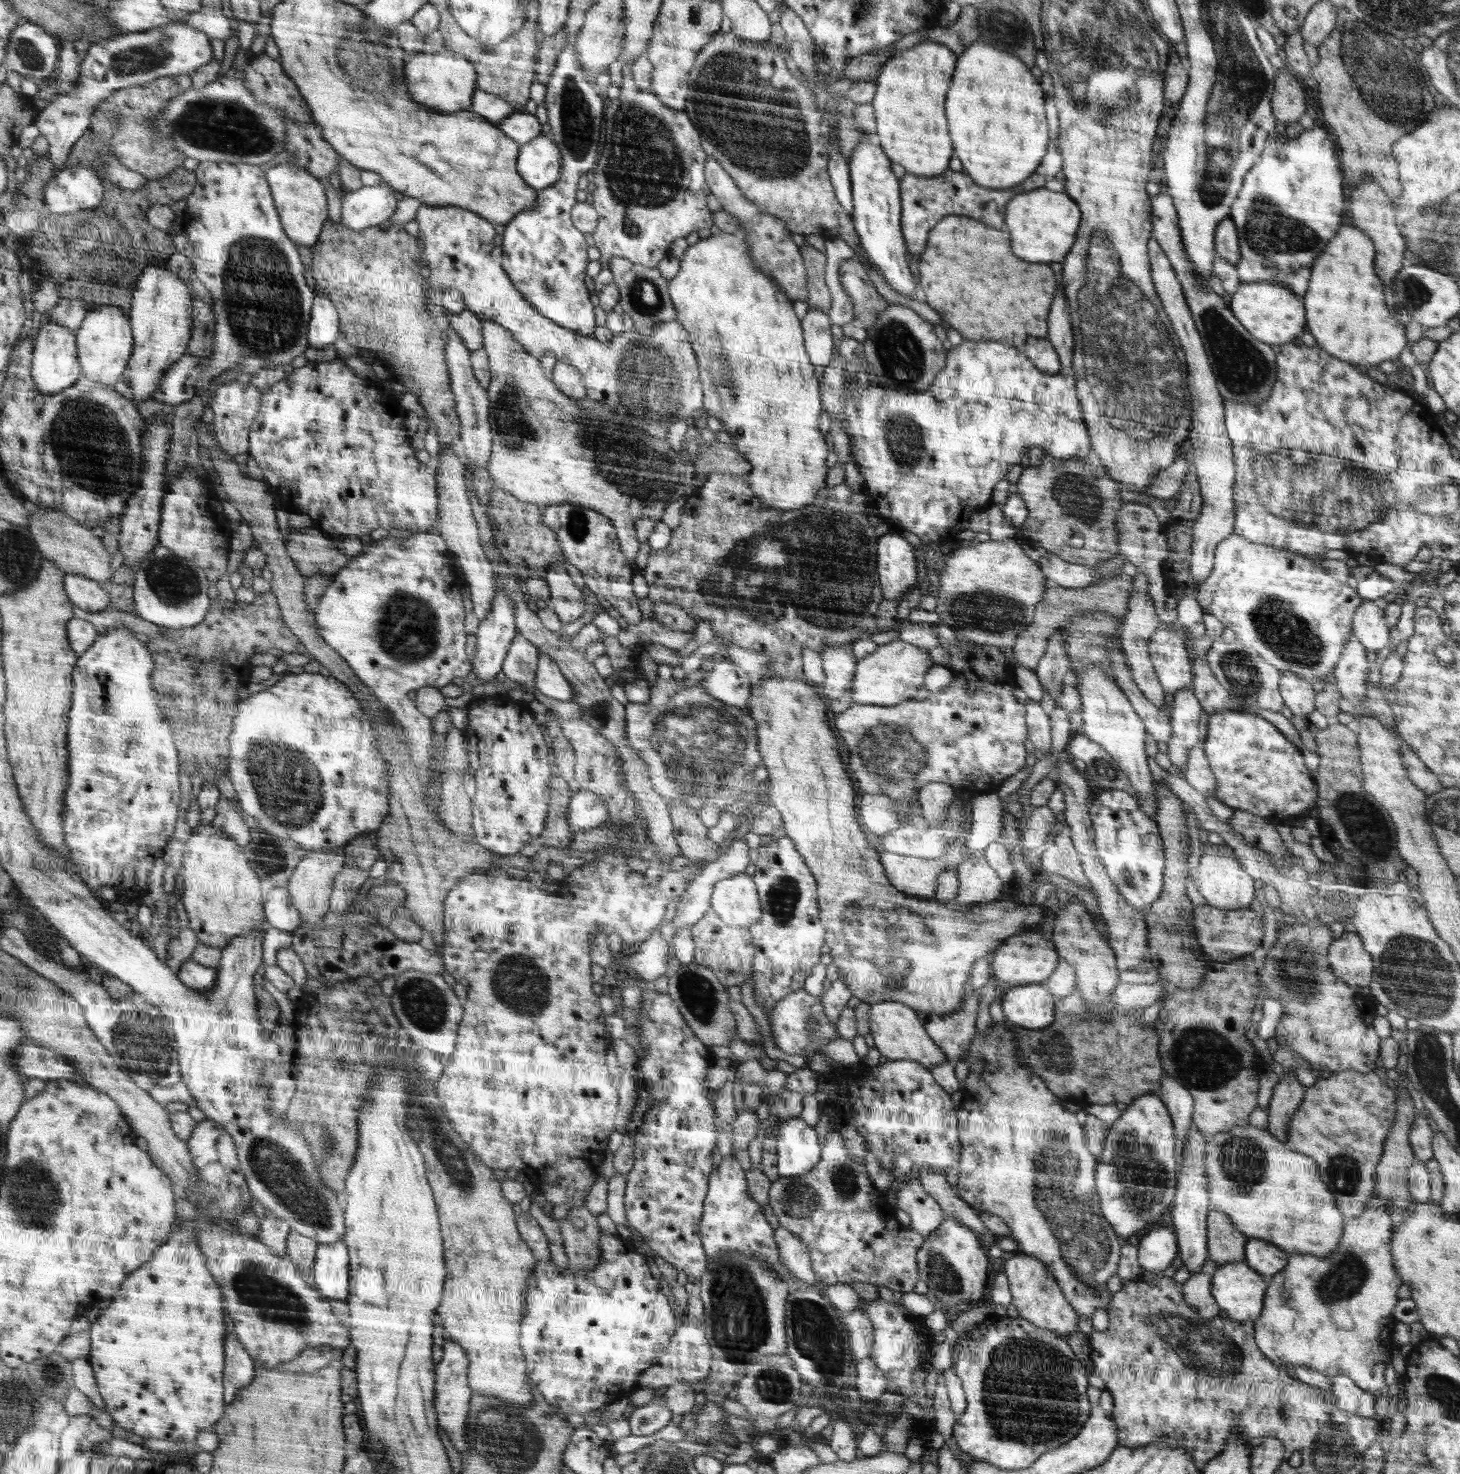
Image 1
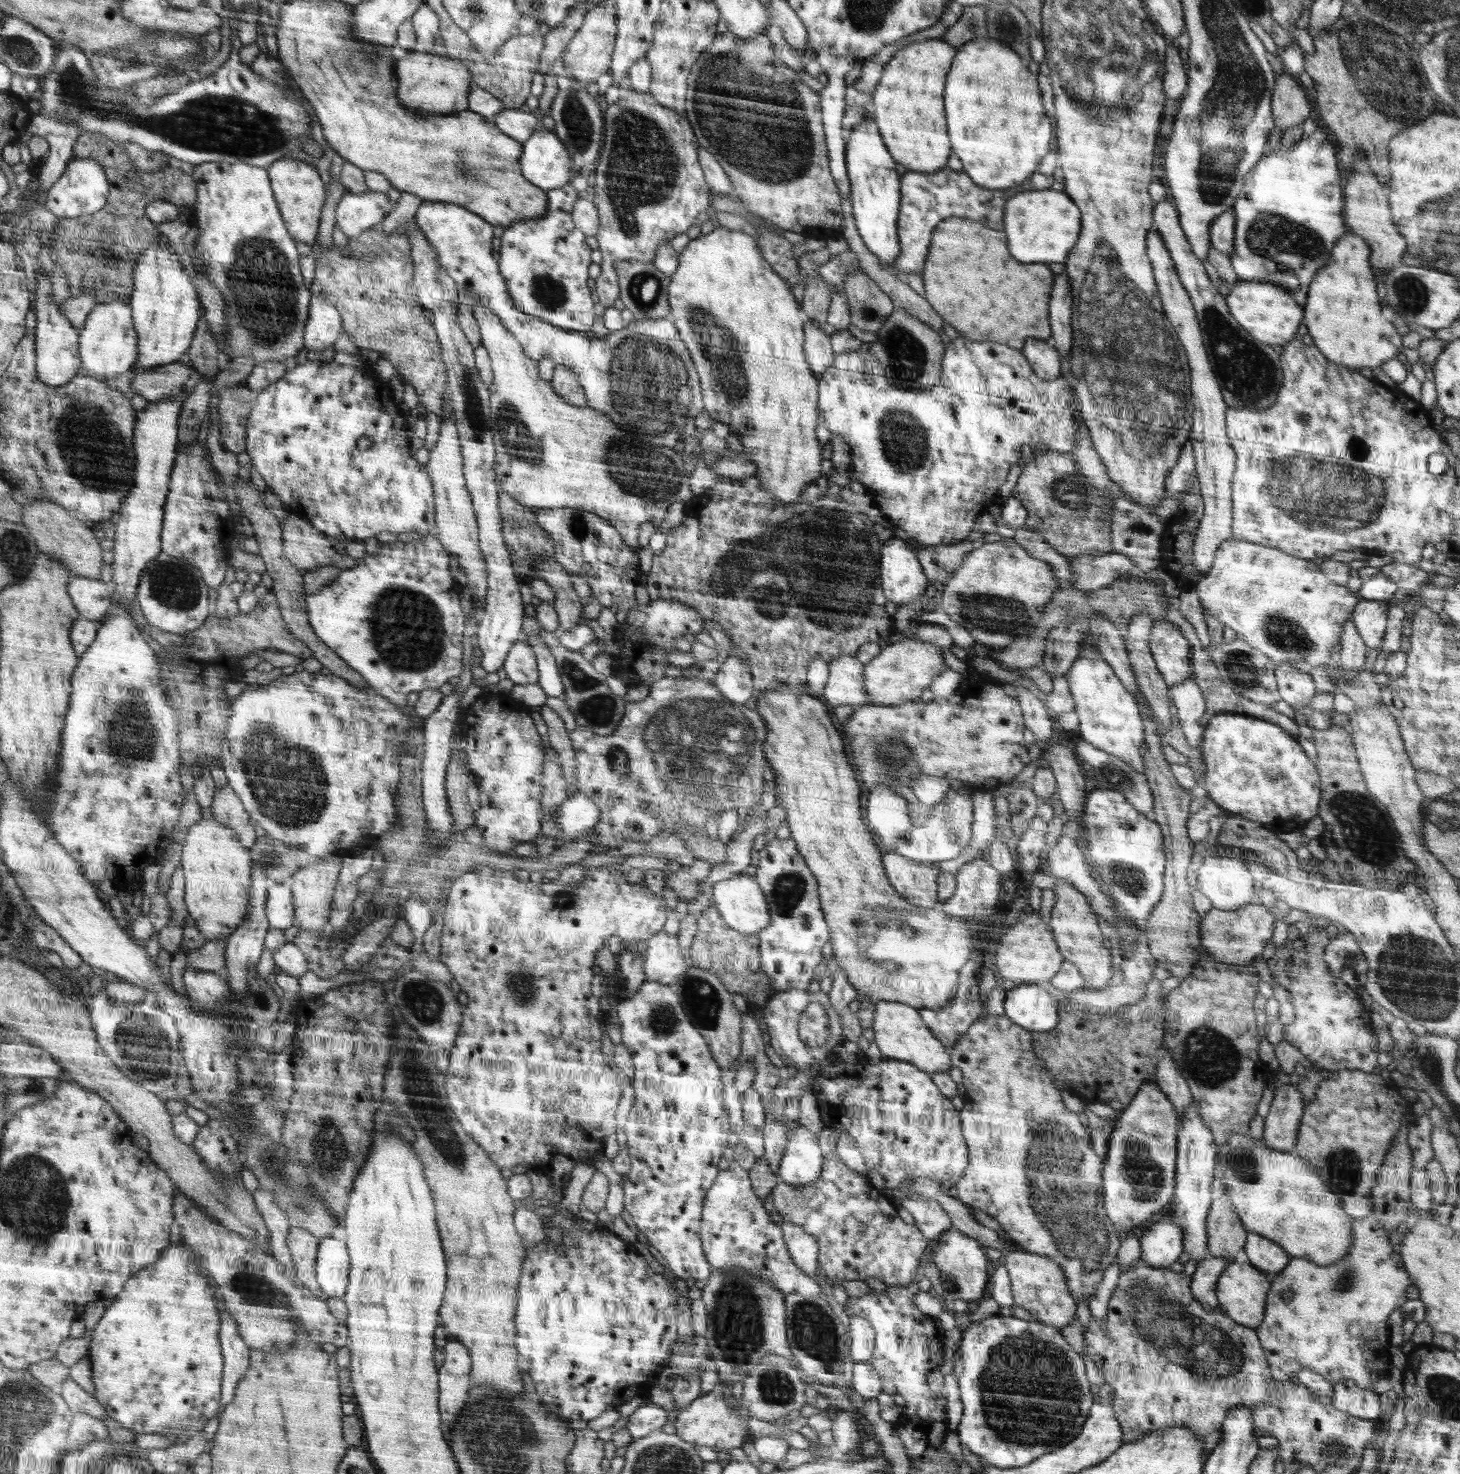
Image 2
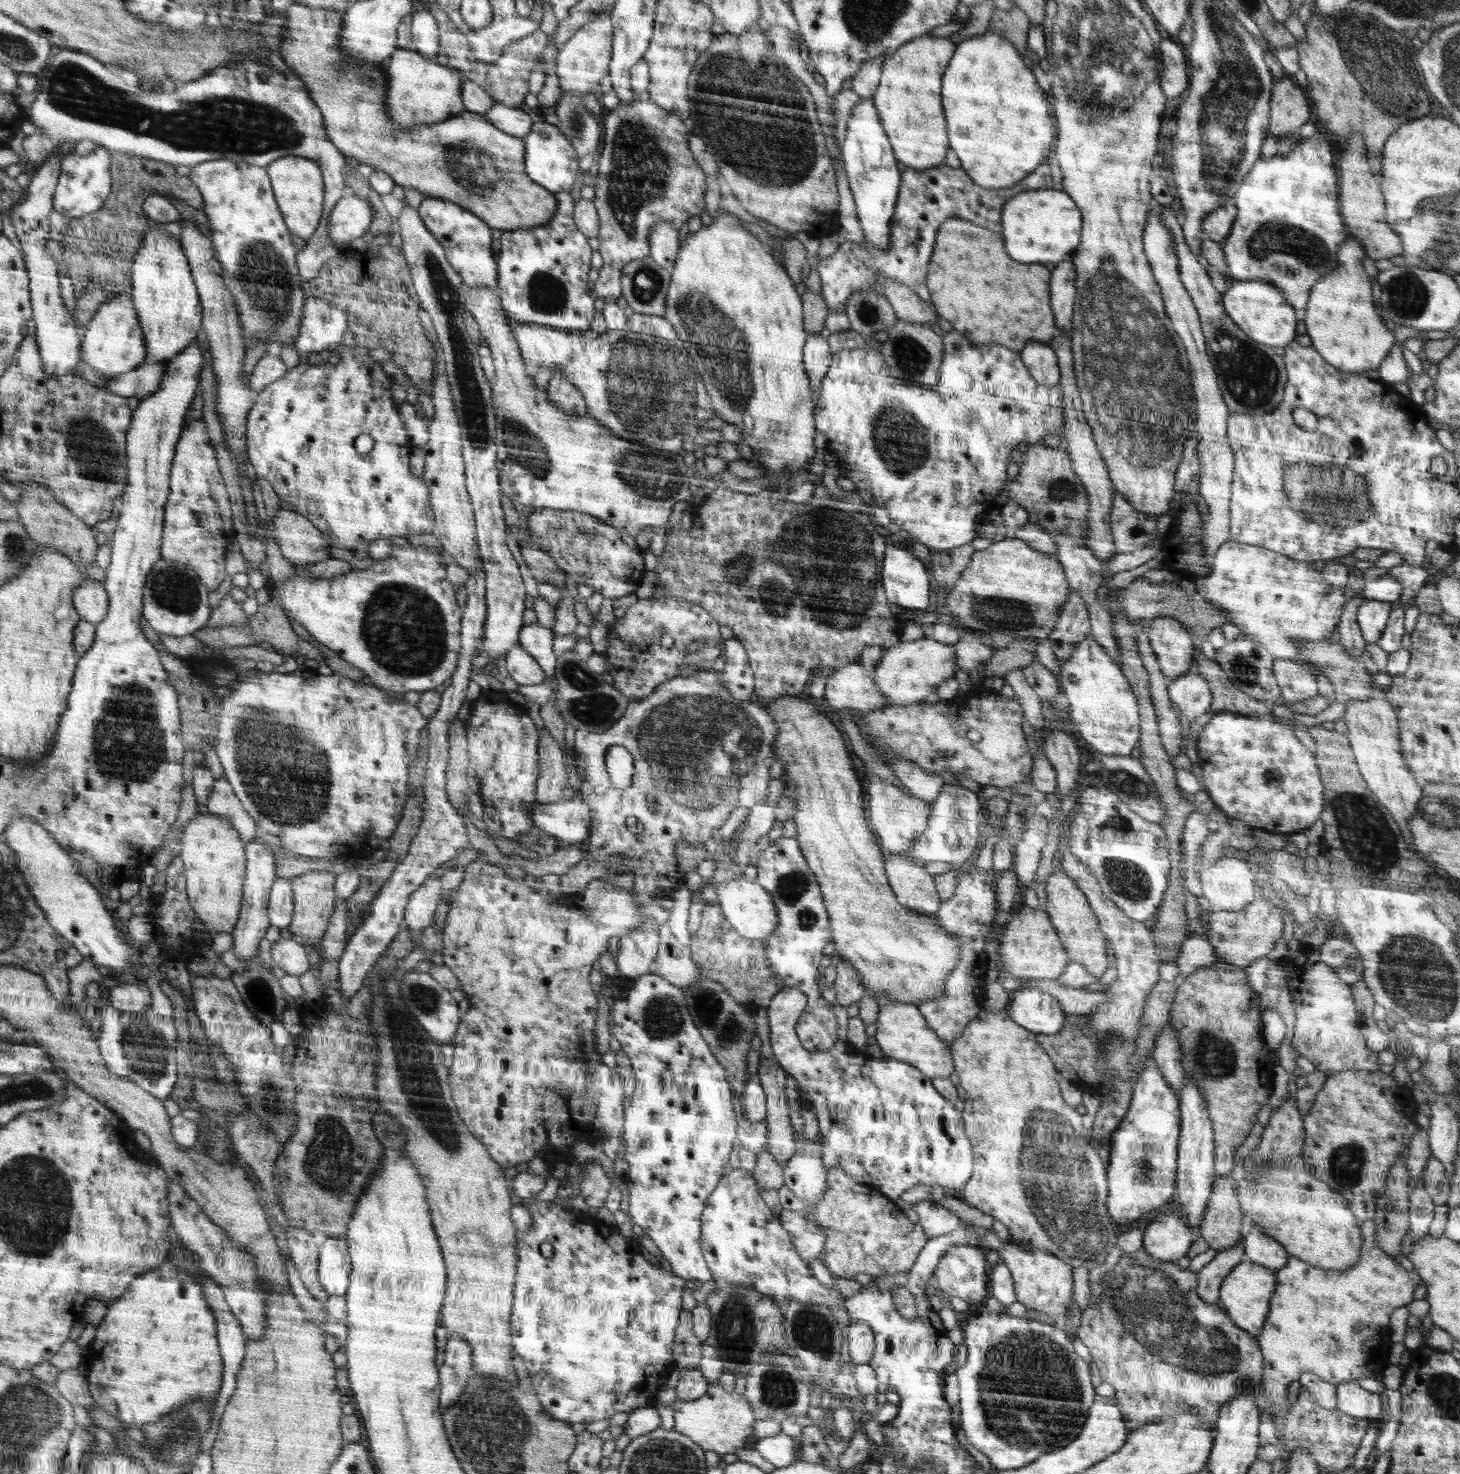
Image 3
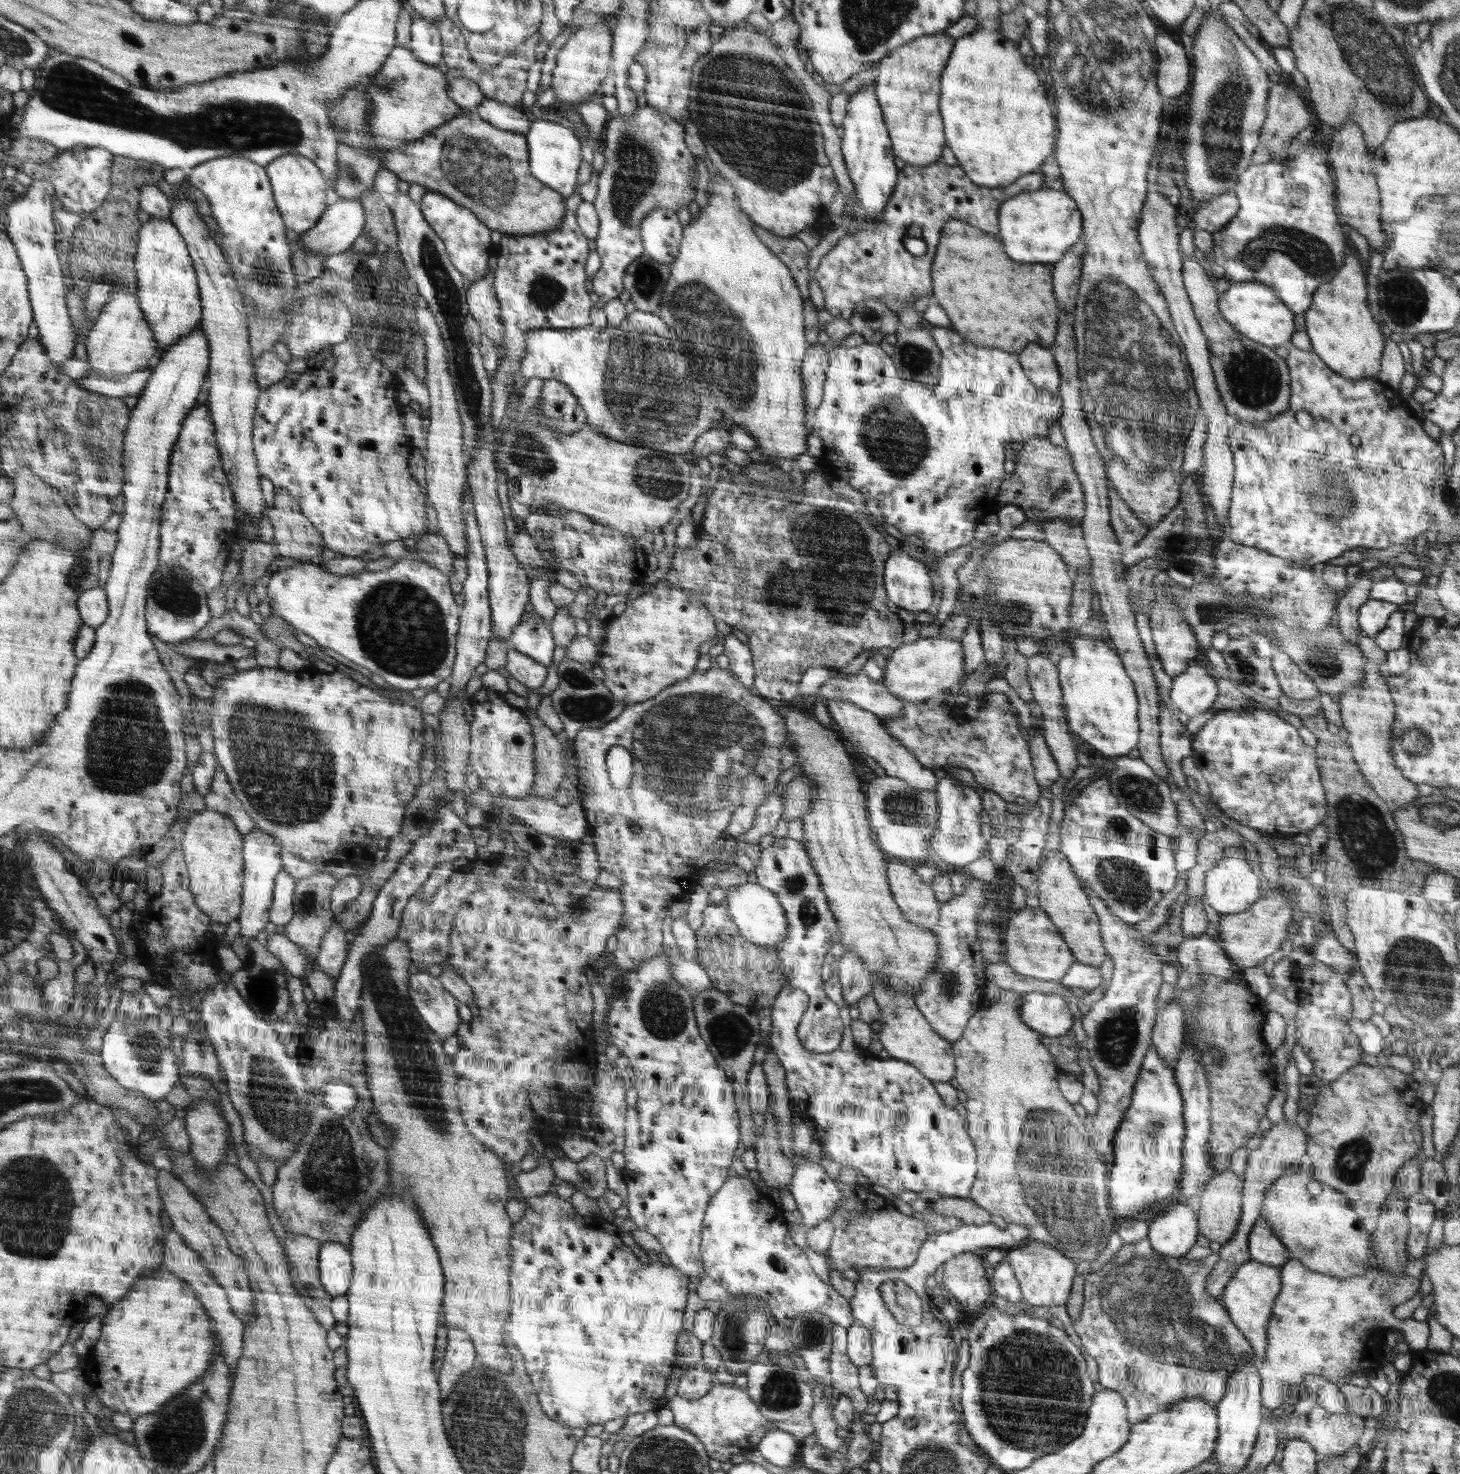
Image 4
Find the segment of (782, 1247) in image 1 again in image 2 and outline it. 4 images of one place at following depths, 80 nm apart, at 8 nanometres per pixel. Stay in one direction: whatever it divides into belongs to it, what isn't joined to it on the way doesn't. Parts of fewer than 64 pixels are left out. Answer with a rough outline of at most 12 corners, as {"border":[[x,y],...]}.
{"border":[[782,1224],[792,1262],[817,1276],[818,1241],[804,1227]]}

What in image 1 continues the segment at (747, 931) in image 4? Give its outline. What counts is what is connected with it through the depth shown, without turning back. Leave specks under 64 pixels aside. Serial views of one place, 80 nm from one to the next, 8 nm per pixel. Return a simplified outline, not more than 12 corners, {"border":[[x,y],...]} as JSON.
{"border":[[754,876],[713,885],[711,909],[747,929],[763,914]]}

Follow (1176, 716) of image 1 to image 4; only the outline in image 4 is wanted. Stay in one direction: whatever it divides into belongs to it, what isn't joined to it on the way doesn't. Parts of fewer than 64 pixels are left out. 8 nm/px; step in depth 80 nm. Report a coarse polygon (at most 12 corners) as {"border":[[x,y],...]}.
{"border":[[1192,662],[1172,678],[1170,701],[1190,718],[1219,695],[1214,676]]}

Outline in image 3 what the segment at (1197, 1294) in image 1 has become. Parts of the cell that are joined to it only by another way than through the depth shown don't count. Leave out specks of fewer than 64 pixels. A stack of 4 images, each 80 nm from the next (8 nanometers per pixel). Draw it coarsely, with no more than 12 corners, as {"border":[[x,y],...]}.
{"border":[[1243,1241],[1197,1273],[1196,1292],[1219,1304],[1222,1281],[1244,1256]]}

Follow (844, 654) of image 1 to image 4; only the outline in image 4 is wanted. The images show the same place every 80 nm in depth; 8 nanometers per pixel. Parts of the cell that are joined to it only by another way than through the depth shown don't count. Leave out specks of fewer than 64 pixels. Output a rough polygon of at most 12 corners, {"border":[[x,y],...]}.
{"border":[[862,669],[831,673],[825,700],[848,699],[879,718],[899,716],[906,705]]}

